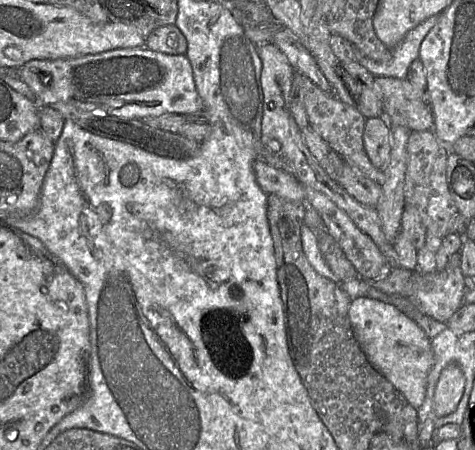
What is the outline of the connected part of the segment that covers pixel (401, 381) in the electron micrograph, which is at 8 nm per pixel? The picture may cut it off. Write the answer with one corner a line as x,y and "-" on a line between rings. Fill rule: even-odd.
367,297
351,300
349,320
371,365
418,410
425,399
427,377
434,360
431,340
424,330
395,306

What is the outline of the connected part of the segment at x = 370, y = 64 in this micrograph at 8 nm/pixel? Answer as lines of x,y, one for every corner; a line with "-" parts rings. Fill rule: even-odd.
440,14
433,15
410,30
404,38
391,49
392,58
387,62
378,62
362,56
359,63
374,77
390,77
406,79
411,63
419,59
422,42
429,31
435,26

